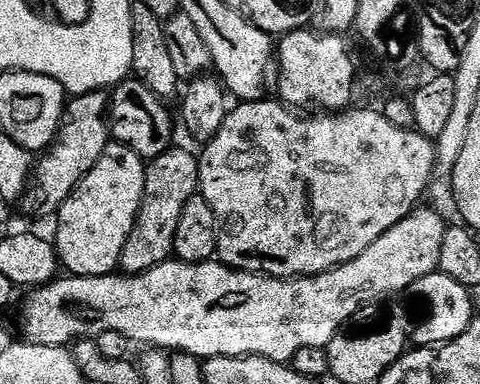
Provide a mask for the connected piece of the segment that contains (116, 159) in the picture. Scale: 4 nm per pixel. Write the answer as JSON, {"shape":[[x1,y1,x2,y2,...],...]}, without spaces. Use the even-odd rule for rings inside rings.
{"shape":[[110,142,105,151,105,156,99,158,97,165,79,182,79,186,63,202,63,206,55,213,57,220,57,236,55,247,60,267,66,273,75,276,112,276,118,271,123,254,123,246,127,246,127,238,137,221,141,209,141,199,145,189,146,161,135,150,126,144]]}

